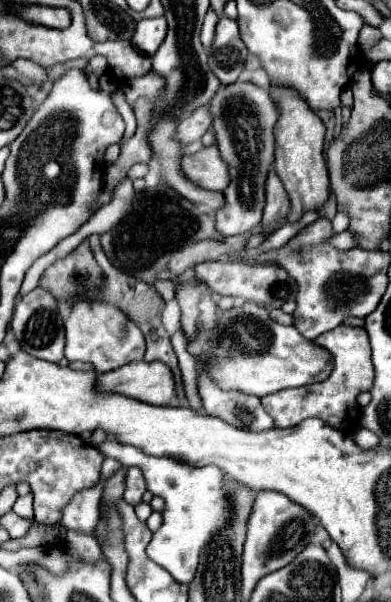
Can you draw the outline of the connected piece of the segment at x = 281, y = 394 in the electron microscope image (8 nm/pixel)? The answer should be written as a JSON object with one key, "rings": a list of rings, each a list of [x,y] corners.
{"rings":[[[341,324],[335,330],[321,334],[315,342],[333,354],[335,366],[333,366],[331,376],[319,384],[279,390],[277,394],[269,394],[269,396],[261,398],[261,404],[267,410],[267,414],[273,418],[277,428],[291,428],[307,418],[319,416],[323,422],[327,422],[329,426],[333,426],[337,430],[345,428],[347,418],[349,418],[349,430],[351,430],[351,424],[355,424],[357,416],[359,416],[357,396],[363,390],[371,390],[373,378],[375,378],[369,336],[365,334],[365,328],[353,328],[353,326]]]}

